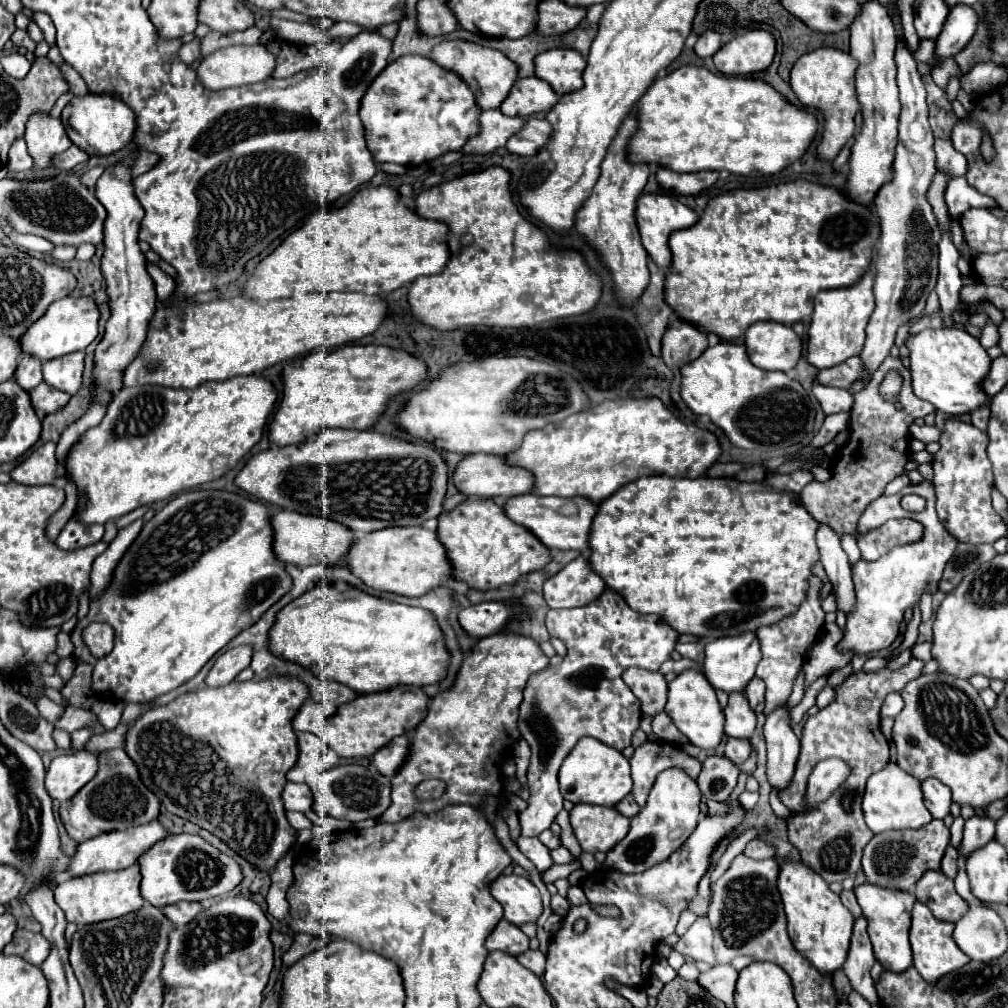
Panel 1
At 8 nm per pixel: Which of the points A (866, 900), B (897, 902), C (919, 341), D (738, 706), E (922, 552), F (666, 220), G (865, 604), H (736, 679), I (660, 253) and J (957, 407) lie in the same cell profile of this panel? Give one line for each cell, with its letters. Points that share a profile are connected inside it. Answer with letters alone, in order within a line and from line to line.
A B
C J
D
E G
F I
H

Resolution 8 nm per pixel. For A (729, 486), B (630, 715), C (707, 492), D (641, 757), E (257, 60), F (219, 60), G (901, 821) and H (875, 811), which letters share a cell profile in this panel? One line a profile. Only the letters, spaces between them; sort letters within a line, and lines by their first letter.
A C
B
D
E F
G H

